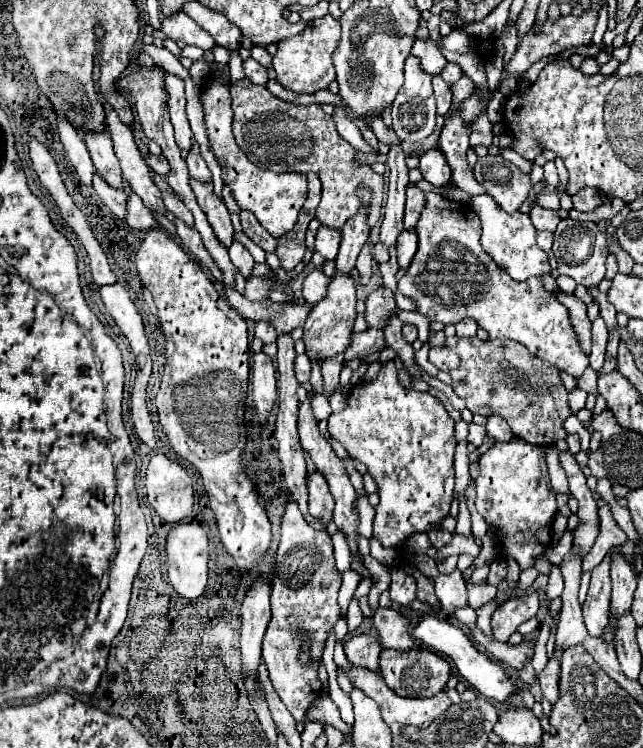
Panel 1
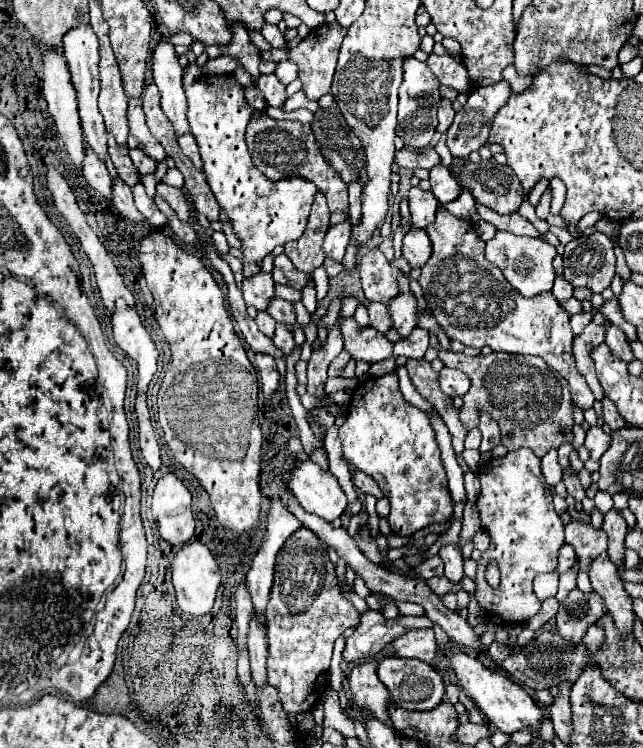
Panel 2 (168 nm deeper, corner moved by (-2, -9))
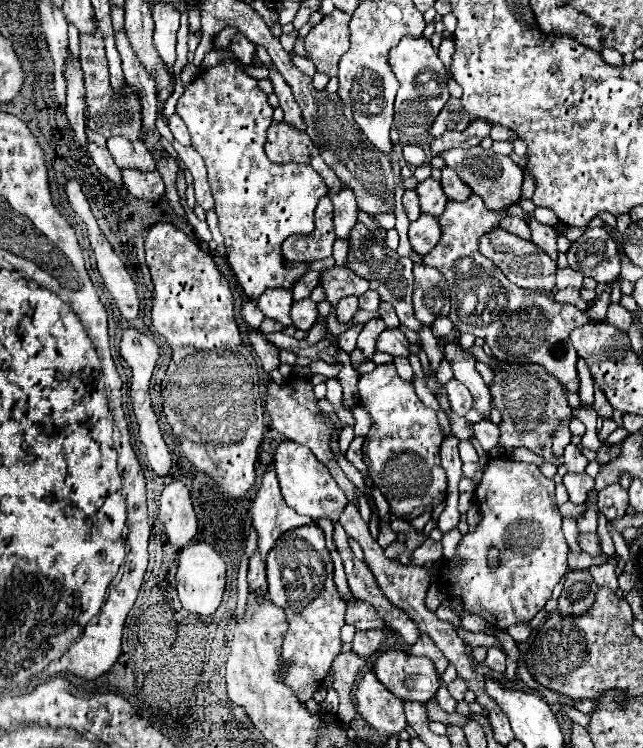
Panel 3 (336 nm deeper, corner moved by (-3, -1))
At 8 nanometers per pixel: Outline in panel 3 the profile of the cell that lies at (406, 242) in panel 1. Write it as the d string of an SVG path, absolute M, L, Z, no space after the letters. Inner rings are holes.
M420 214L418 220L410 222L410 244L412 250L418 252L420 256L428 254L440 240L440 224L436 216L430 214Z

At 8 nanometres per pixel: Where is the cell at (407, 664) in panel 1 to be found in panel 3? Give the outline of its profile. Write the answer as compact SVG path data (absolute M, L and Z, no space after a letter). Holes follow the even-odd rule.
M386 650L374 662L376 678L396 698L406 702L428 702L438 690L438 674L428 658Z

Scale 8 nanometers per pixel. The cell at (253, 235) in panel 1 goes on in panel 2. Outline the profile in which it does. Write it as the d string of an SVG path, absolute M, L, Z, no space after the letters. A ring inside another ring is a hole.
M279 254L275 258L275 266L273 266L273 280L279 284L287 284L293 286L295 290L301 290L305 286L305 282L309 280L309 274L297 272L297 268L291 264L291 260L285 254Z

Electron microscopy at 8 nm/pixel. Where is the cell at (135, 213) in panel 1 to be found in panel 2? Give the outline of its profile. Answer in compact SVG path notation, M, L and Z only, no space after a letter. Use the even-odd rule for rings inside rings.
M113 180L113 204L119 210L119 214L129 218L131 222L143 222L145 220L141 216L141 212L135 208L131 188L123 180Z

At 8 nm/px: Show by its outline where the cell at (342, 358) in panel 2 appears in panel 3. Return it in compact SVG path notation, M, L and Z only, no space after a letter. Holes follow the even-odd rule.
M354 324L352 328L348 328L346 332L340 334L340 348L344 352L352 352L356 348L356 338L358 338L360 330L362 330L362 324Z

